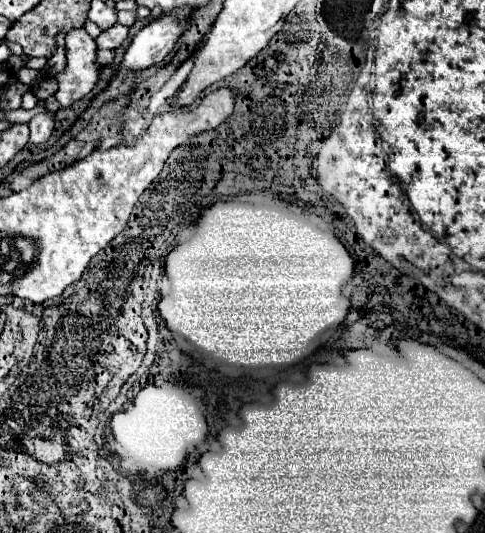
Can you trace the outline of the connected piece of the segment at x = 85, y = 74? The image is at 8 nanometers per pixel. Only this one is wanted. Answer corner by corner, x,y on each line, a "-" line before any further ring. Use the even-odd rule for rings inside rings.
81,28
71,30
65,38
67,48
67,66
61,74
57,74
59,90
55,96
61,106
69,106
71,102
89,94
99,78
99,66
95,64
95,40

